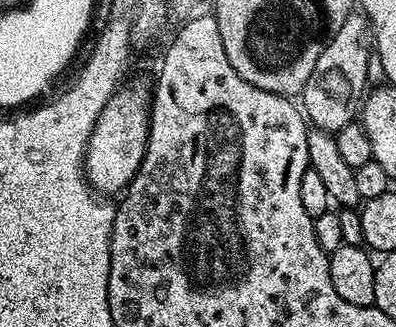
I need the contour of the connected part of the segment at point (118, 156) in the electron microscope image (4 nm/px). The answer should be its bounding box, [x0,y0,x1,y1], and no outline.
[85,87,151,193]

